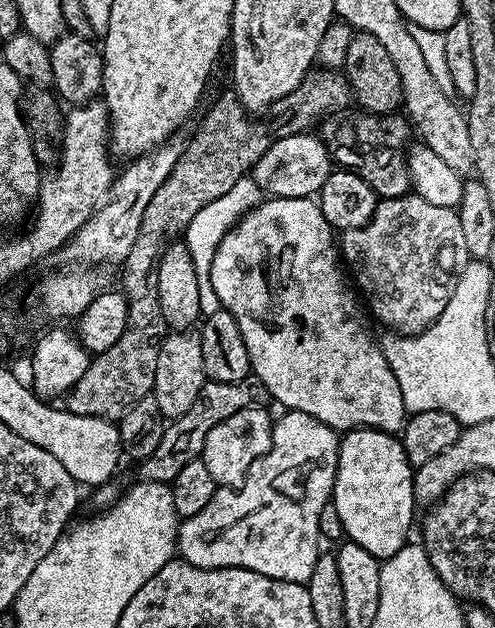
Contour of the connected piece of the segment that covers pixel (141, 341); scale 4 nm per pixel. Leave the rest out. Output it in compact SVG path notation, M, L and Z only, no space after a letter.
M324 66L307 73L299 82L299 86L295 86L295 90L291 90L291 94L279 98L268 108L263 118L254 118L247 114L236 95L228 95L221 96L214 102L209 113L202 118L197 133L190 138L189 145L186 143L182 147L179 162L175 162L175 170L171 170L167 182L163 182L163 186L159 186L159 190L155 190L155 198L151 198L151 202L147 202L147 210L143 212L143 222L139 226L139 235L135 237L135 246L131 246L131 254L127 254L127 258L119 268L121 271L119 288L124 292L125 301L129 307L127 326L119 338L119 342L115 342L115 346L111 346L111 350L103 350L90 359L87 374L83 374L83 378L79 378L79 382L75 382L75 386L64 397L63 407L66 412L117 422L128 408L135 406L135 402L139 402L144 396L152 393L159 346L165 341L167 335L163 309L159 307L159 286L157 285L159 258L165 253L167 246L174 243L184 233L191 218L195 218L195 214L199 214L199 210L203 210L203 206L207 206L207 202L215 202L215 198L227 194L227 190L231 190L231 186L235 186L235 182L250 175L253 167L259 162L259 158L263 158L263 154L267 154L267 150L276 140L282 140L288 136L300 136L306 130L312 129L309 127L313 123L316 125L318 122L324 121L330 114L337 114L348 109L351 104L349 81L340 71Z

